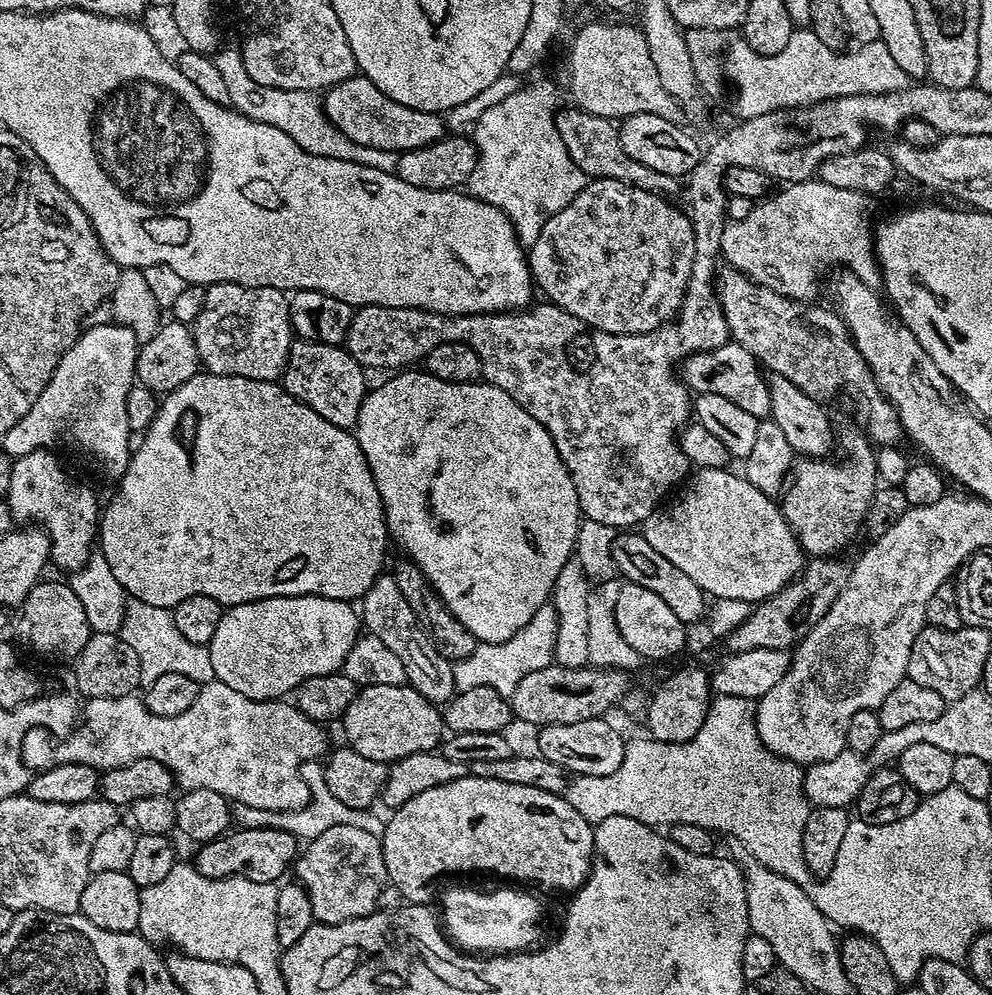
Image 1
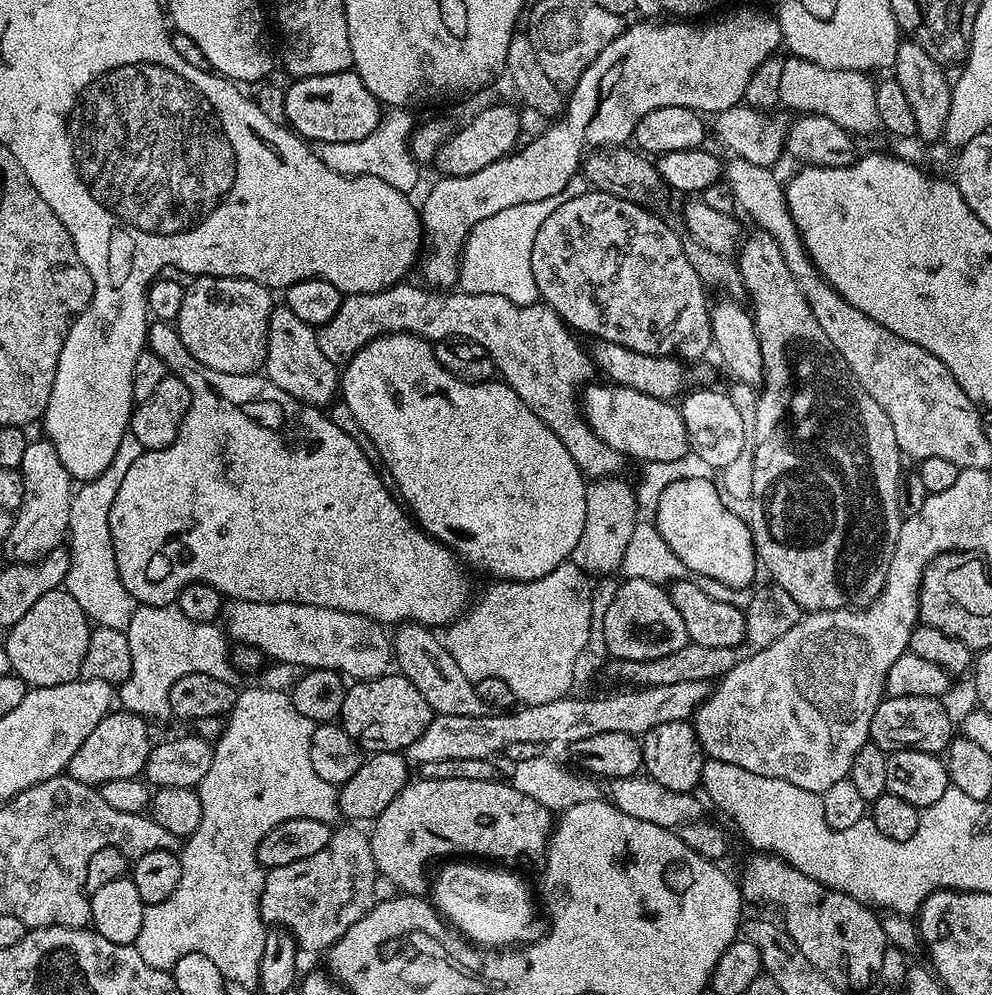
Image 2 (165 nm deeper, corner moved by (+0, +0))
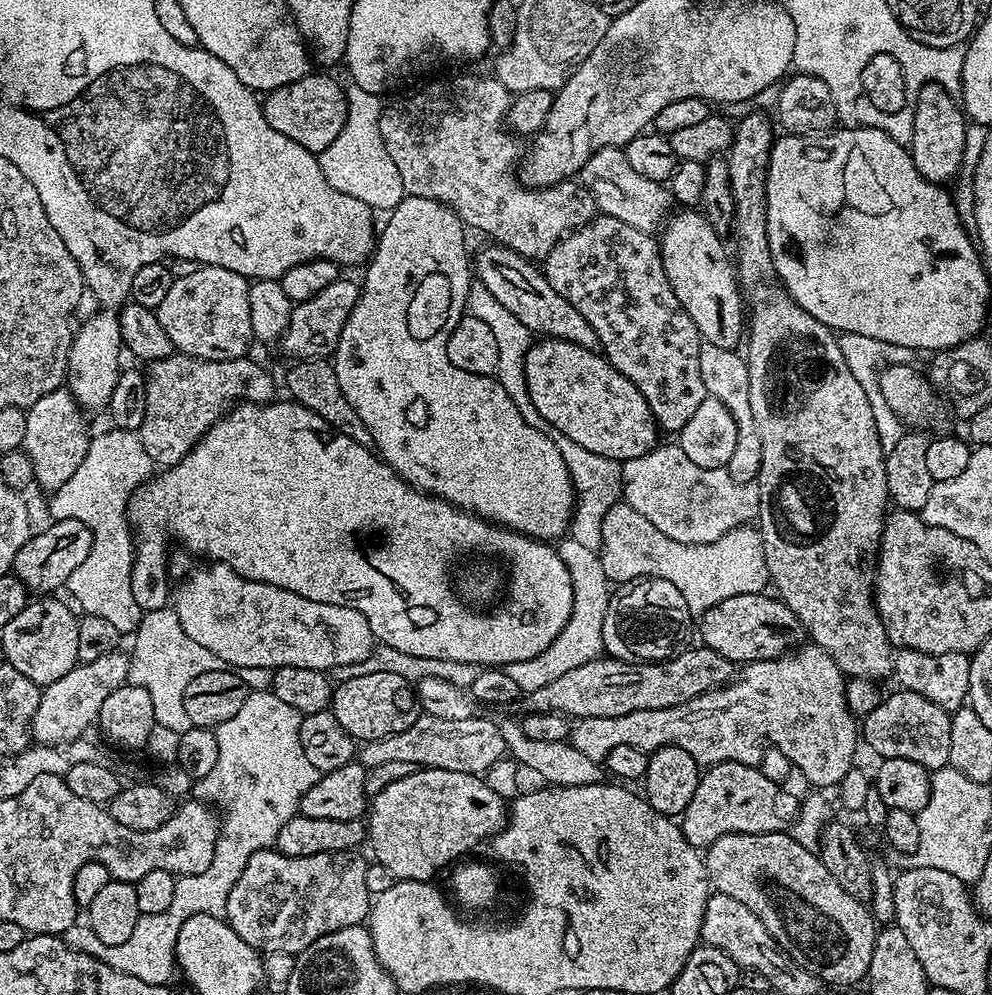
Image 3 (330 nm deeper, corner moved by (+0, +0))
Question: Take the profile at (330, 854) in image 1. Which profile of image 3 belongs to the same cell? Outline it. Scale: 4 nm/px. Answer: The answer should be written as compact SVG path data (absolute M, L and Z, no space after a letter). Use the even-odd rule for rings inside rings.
M275 850L255 852L246 862L246 870L242 870L242 878L234 882L224 903L223 915L233 930L251 948L261 953L285 952L288 958L295 957L306 946L318 942L326 934L334 930L349 928L355 924L364 924L372 907L373 897L366 890L367 859L360 857L359 851L327 852L326 854L310 854L306 858L290 858Z

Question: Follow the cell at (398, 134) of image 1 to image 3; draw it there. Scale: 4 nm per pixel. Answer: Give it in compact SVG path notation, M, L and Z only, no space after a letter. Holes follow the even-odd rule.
M309 74L290 82L286 86L276 88L263 97L262 107L264 117L278 134L286 134L298 146L306 150L319 154L342 134L342 126L348 121L348 97L345 89L340 89L340 84L336 80L331 80L331 75L320 74L315 76Z

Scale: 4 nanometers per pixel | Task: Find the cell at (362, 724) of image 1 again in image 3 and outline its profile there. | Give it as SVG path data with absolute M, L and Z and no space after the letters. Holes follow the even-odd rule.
M384 673L337 683L332 690L330 711L338 722L342 722L342 730L346 730L357 742L371 742L402 734L402 730L410 730L422 714L415 687L406 678Z

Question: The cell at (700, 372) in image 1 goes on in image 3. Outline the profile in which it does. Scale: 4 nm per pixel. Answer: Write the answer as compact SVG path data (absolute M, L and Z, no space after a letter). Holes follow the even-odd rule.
M491 247L482 249L477 256L475 253L475 279L486 286L486 290L490 290L490 294L494 294L494 298L498 298L498 302L502 302L502 306L506 306L506 310L522 322L522 326L540 338L574 342L574 346L582 348L595 349L599 345L600 339L594 326L590 326L590 322L586 322L586 318L582 318L582 314L578 314L578 310L574 310L574 306L570 306L570 302L566 302L554 286L550 286L543 271L533 261L525 260L509 248Z

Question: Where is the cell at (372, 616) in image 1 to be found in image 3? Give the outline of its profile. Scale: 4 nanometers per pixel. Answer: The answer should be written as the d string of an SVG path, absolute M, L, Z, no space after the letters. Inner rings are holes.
M689 646L676 656L668 660L655 662L629 662L626 660L613 660L611 658L599 658L586 662L585 665L577 666L569 670L554 682L539 687L538 690L527 693L523 697L523 711L530 712L559 712L560 715L569 718L614 718L634 714L634 710L662 710L670 706L678 706L690 702L707 692L713 692L733 679L734 665L732 661L722 658L714 650L703 646Z

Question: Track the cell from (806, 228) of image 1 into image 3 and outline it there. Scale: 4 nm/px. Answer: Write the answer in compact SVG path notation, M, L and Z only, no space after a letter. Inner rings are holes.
M619 148L595 152L580 169L578 180L603 215L618 218L618 222L626 222L626 226L634 226L634 230L659 233L669 215L668 207L674 204L671 191L661 181L642 178L635 173Z

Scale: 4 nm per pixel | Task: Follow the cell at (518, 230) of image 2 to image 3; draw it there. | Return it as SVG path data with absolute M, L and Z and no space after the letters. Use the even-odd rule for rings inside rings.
M479 282L473 283L468 289L466 308L471 316L482 318L482 322L490 326L490 331L493 332L494 339L498 342L498 366L494 379L500 383L502 390L506 390L506 394L510 394L510 402L518 406L518 414L526 418L529 426L534 426L534 430L551 433L553 429L550 422L546 422L546 418L538 414L538 406L530 402L530 392L526 386L524 356L534 343L534 333L526 326L522 326L522 322L518 322L518 318L514 318L514 314L510 314L510 310L506 310L506 306L502 306L502 302L498 302L498 298L494 298L494 294L490 294L490 290L486 290L486 286L482 286Z

